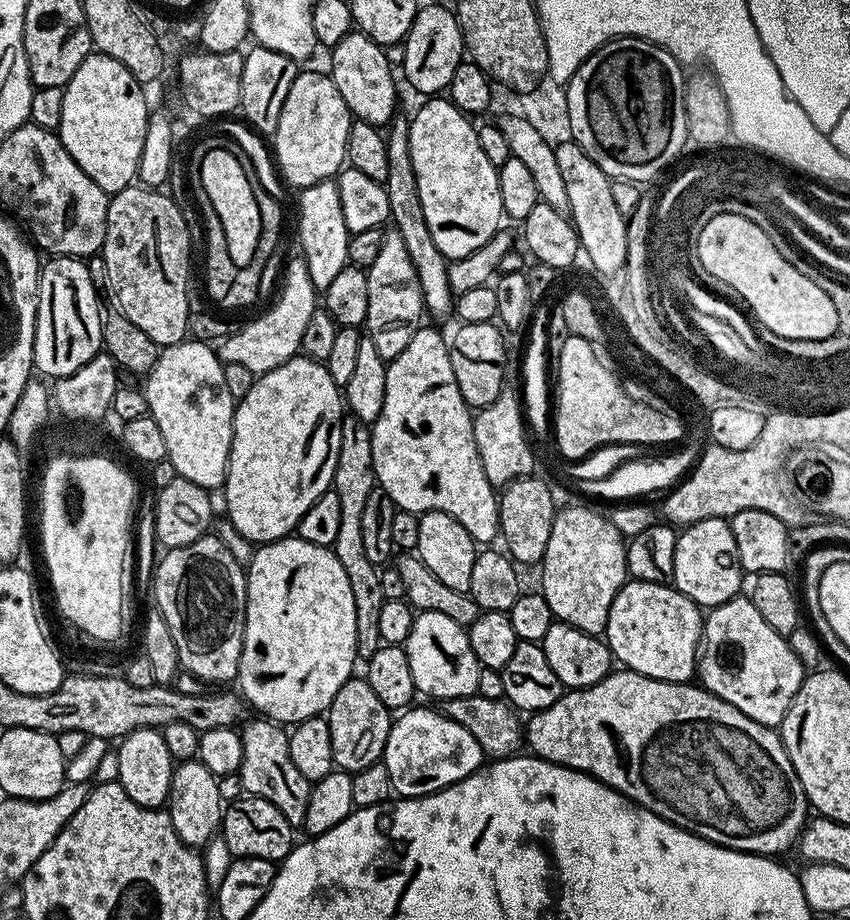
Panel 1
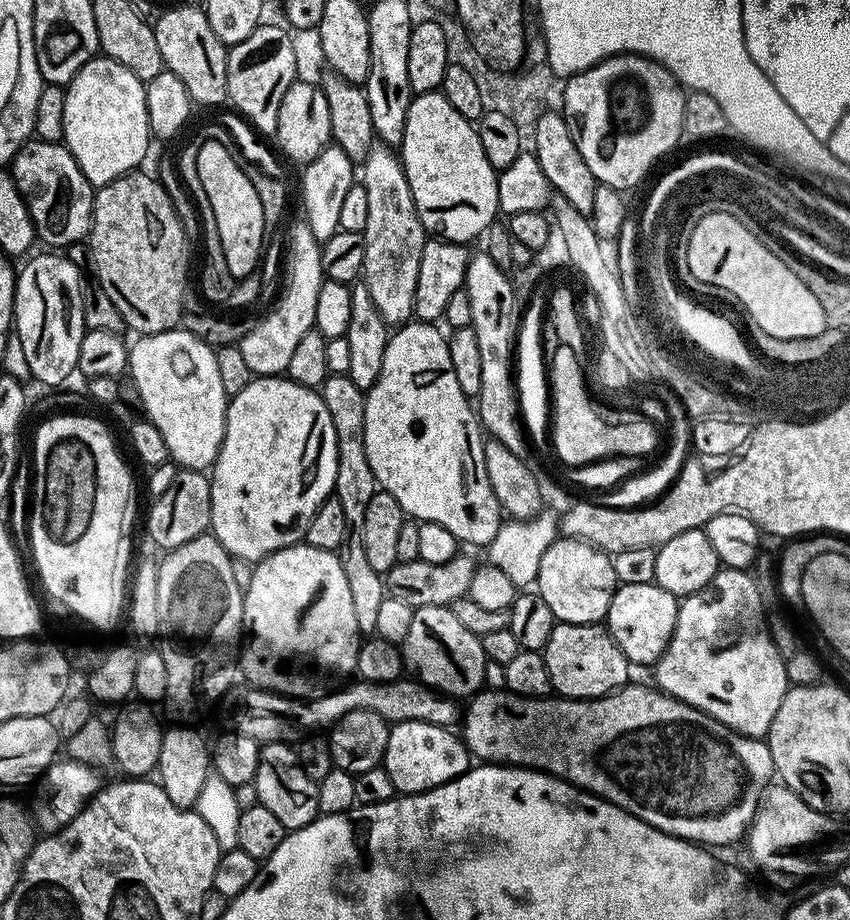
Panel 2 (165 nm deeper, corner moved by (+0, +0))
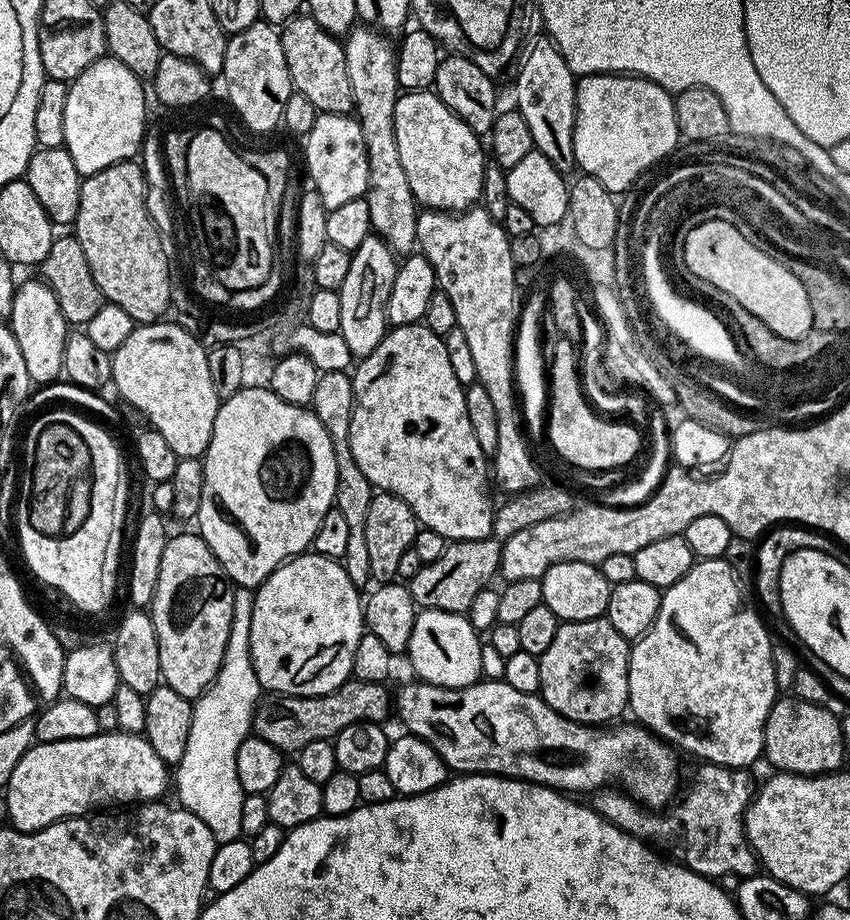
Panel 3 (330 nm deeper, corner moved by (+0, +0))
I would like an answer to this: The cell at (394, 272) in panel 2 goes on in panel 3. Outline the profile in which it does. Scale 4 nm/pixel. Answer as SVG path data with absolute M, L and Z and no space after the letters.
M356 26L348 33L343 46L346 70L350 70L350 86L354 86L354 116L360 121L370 166L366 199L370 206L372 231L388 243L391 252L408 254L417 247L418 205L410 190L410 182L406 182L402 158L398 158L398 142L394 138L394 106L398 95L396 61L393 49L388 49L388 44L383 39L387 40L375 27Z

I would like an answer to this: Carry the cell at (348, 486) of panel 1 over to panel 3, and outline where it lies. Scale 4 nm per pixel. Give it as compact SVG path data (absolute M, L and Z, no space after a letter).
M321 372L318 382L314 386L314 398L310 410L322 422L330 442L334 446L334 458L336 459L336 498L334 507L342 510L349 524L349 541L346 546L346 554L343 558L343 566L350 582L354 586L364 590L369 587L372 575L370 574L370 557L366 551L366 510L370 510L370 502L374 495L372 484L358 470L358 462L354 462L354 454L350 450L350 422L352 411L356 405L356 395L352 378L348 372Z

